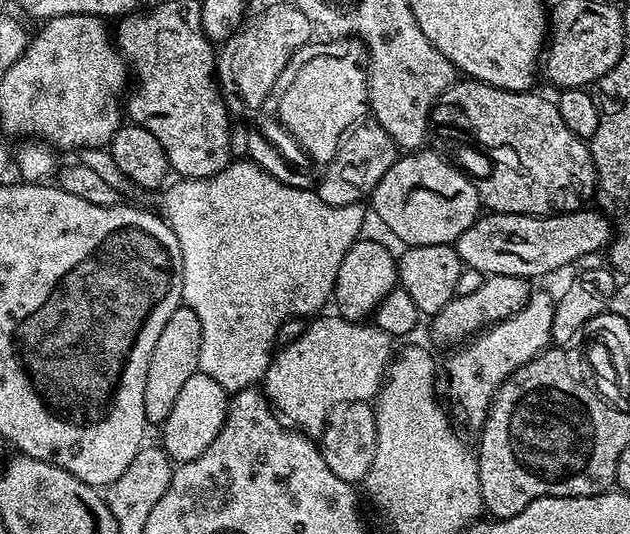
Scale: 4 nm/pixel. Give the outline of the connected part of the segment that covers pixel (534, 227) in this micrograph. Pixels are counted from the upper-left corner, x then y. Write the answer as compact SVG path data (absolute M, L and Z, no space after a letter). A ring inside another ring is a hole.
M582 208L575 210L571 214L550 214L548 216L538 216L536 214L495 214L485 212L478 217L475 224L471 224L471 228L467 228L467 232L463 232L463 236L459 236L455 243L457 255L461 261L462 267L470 266L471 268L479 268L479 272L483 272L486 276L494 274L495 276L519 276L526 280L534 280L533 278L541 278L544 274L553 274L556 270L561 270L564 266L569 266L572 262L577 262L580 258L585 258L588 254L593 254L596 250L604 251L611 241L611 223L600 209Z

